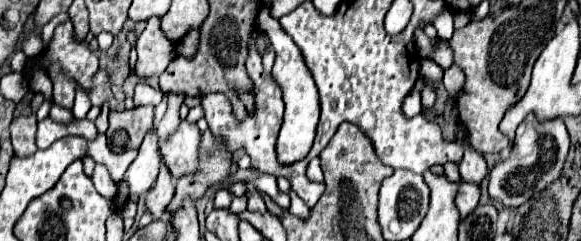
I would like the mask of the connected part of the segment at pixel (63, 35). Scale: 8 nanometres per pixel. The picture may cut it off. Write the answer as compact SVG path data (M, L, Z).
M65 22L61 28L57 28L55 38L49 44L49 48L45 52L41 52L41 56L37 58L37 66L47 70L47 74L51 76L51 80L53 80L53 98L55 98L57 106L71 110L76 95L77 84L75 82L83 84L83 88L89 90L91 76L97 72L99 62L97 62L95 52L89 50L87 42L73 40L73 26L71 26L71 22Z

